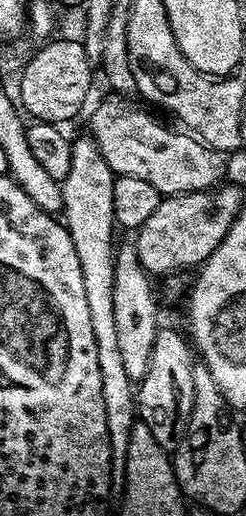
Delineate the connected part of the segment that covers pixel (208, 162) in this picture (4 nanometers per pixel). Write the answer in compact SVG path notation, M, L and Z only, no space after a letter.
M107 98L91 113L91 129L95 142L105 155L105 163L120 177L145 179L157 187L161 195L177 197L185 193L203 193L224 180L227 165L224 154L204 145L198 137L186 132L174 133L143 109L126 109L120 98Z

